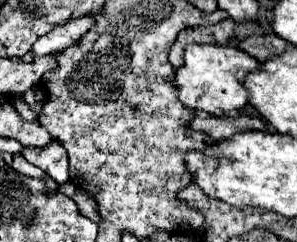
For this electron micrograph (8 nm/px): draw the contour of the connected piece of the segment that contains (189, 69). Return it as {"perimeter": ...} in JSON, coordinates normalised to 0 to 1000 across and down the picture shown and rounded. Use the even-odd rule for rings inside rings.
{"perimeter":[[[636,182],[623,198],[623,264],[589,298],[582,339],[603,364],[603,413],[657,455],[690,455],[704,471],[798,463],[838,430],[838,380],[825,364],[825,314],[879,281],[879,256],[832,215],[778,190],[704,190],[704,182]]]}

